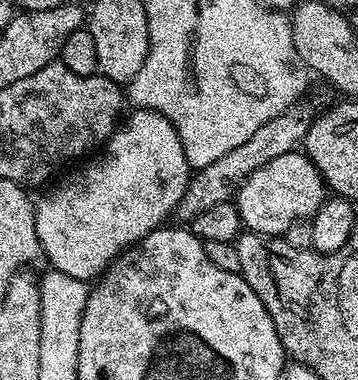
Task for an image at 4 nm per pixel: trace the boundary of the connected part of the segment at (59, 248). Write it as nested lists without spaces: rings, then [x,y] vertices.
[[[134,110],[131,113],[121,126],[114,129],[101,149],[102,157],[95,164],[84,165],[47,200],[37,201],[34,214],[36,232],[45,259],[50,259],[48,264],[51,269],[87,282],[101,277],[108,265],[127,248],[138,244],[152,230],[163,227],[169,221],[166,219],[177,209],[180,198],[184,198],[192,169],[172,122],[158,112]]]

